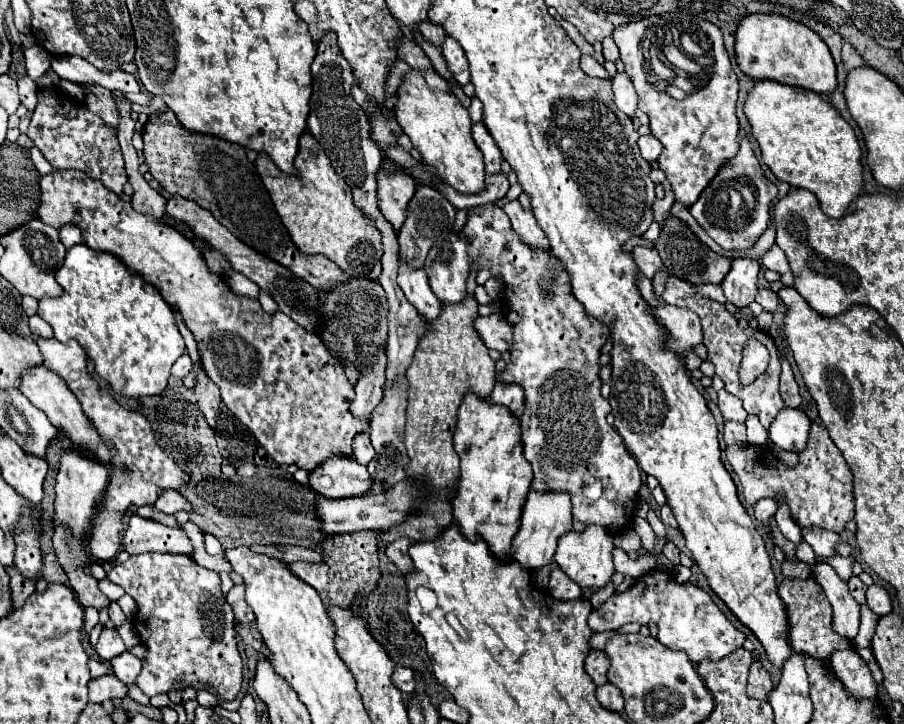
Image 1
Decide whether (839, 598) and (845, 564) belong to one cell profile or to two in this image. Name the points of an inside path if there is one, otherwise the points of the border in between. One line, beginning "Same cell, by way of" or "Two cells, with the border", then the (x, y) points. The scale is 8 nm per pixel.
Two cells, with the border (818, 564), (825, 562), (826, 564), (833, 566), (834, 570), (836, 570), (836, 572), (838, 573), (838, 576), (841, 576), (844, 580), (847, 580)

